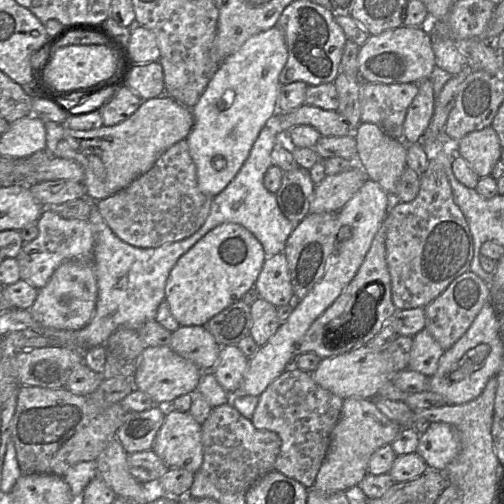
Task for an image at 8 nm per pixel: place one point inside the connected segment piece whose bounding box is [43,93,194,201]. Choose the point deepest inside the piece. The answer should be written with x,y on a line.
112,157

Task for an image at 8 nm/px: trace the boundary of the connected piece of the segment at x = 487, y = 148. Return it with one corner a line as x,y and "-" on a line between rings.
492,126
485,127
481,130
472,131
462,137
460,140
453,143
455,143
455,153
464,158
480,178
491,176
496,163
501,160
503,147
500,144
497,132

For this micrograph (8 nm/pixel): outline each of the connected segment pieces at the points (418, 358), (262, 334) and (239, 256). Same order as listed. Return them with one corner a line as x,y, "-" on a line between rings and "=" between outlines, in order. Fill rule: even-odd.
423,329
413,336
410,359
406,369
431,377
437,371
438,362
443,353
444,349
426,329
=
260,297
251,305
252,325
249,335
258,347
263,346
280,326
277,308
=
223,223
203,236
172,268
165,299
180,326
204,326
252,288
266,259
258,239
240,224

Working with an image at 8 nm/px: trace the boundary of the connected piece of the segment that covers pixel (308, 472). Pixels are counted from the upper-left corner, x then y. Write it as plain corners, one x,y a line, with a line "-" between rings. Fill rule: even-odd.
294,365
273,380
259,396
251,423
257,430
277,434
281,440
274,470
298,481
307,489
312,488
325,459
330,435
339,419
342,405
342,398
319,386
311,373

